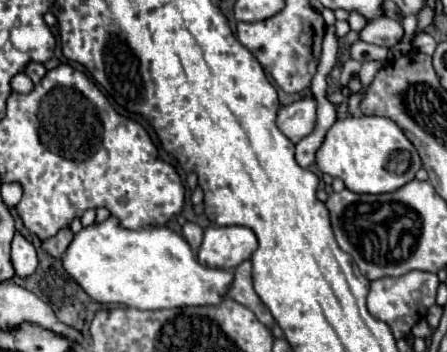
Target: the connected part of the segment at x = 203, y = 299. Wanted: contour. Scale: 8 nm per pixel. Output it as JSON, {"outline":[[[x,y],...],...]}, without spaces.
{"outline":[[[113,215],[75,233],[61,263],[91,299],[145,311],[219,303],[227,293],[227,283],[231,283],[231,271],[203,267],[189,243],[169,227],[131,231],[121,227]]]}

